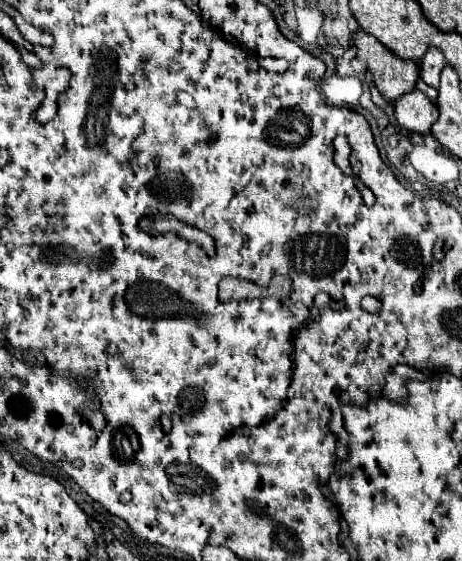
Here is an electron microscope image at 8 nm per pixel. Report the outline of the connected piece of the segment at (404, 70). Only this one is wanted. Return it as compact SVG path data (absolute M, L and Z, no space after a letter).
M364 30L354 34L354 46L358 50L358 58L364 60L368 70L374 74L374 84L386 100L396 102L396 98L416 88L416 82L420 80L418 62L398 58Z

